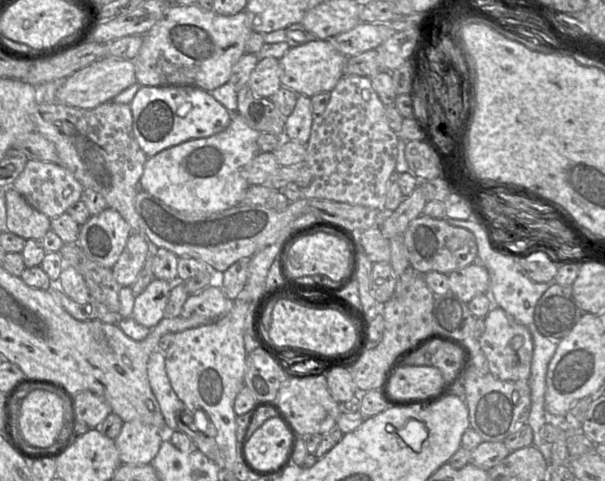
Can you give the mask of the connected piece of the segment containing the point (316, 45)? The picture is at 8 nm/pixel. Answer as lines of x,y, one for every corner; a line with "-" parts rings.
316,39
291,47
279,59
281,84
297,94
303,94
310,98
321,92
330,92
343,76
343,68
347,58
335,49
327,39

